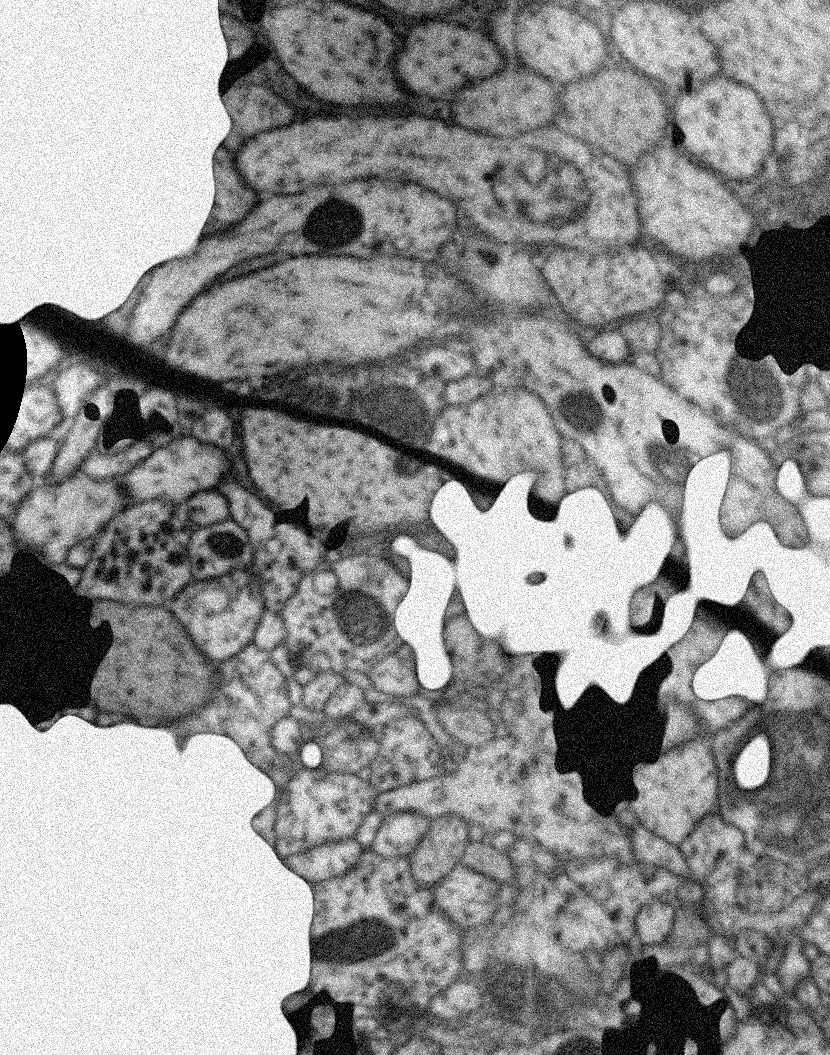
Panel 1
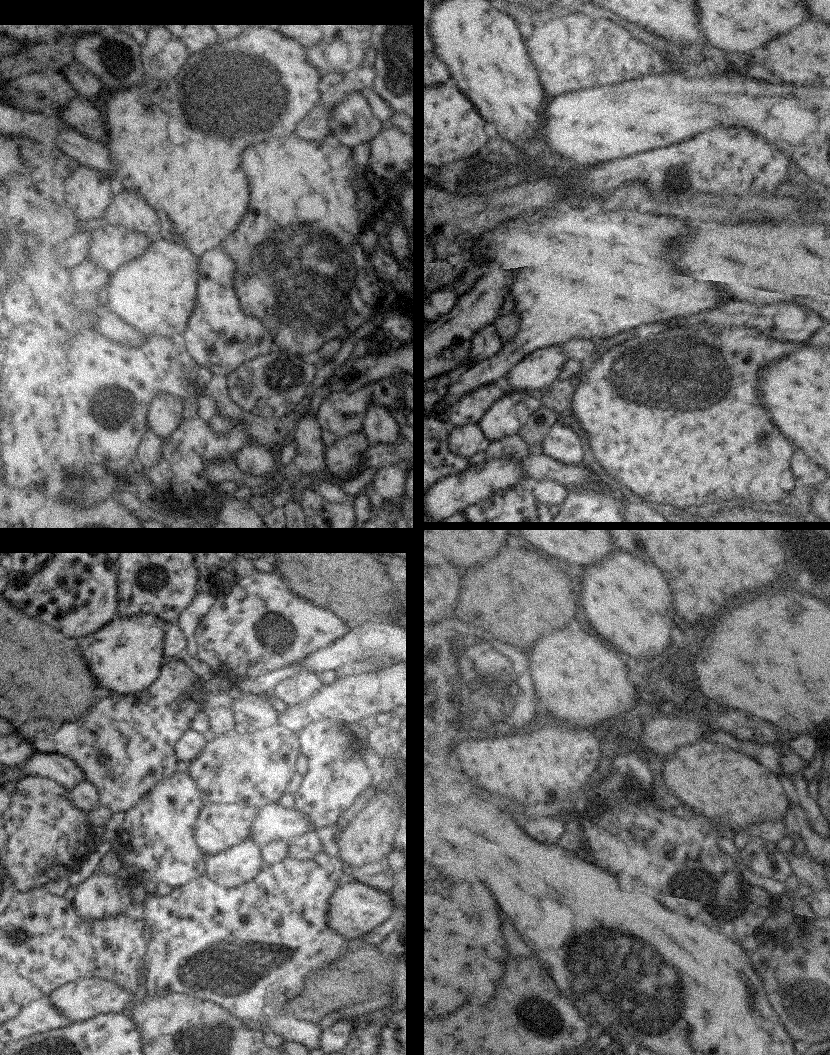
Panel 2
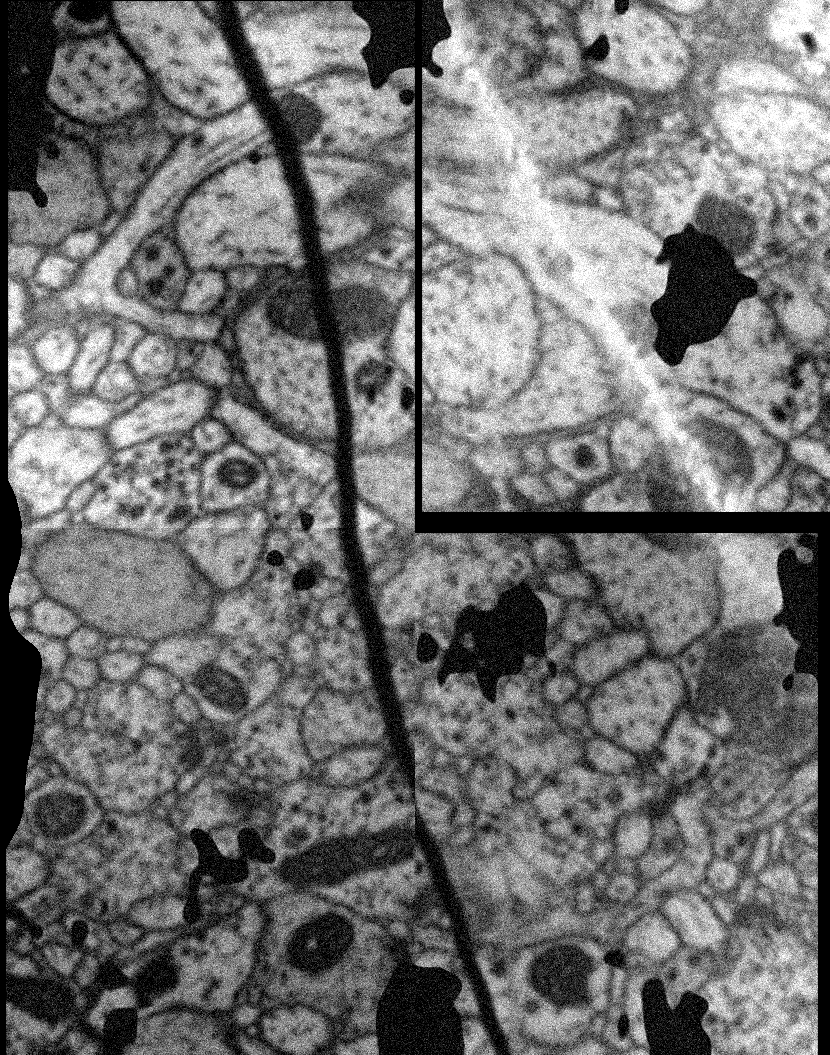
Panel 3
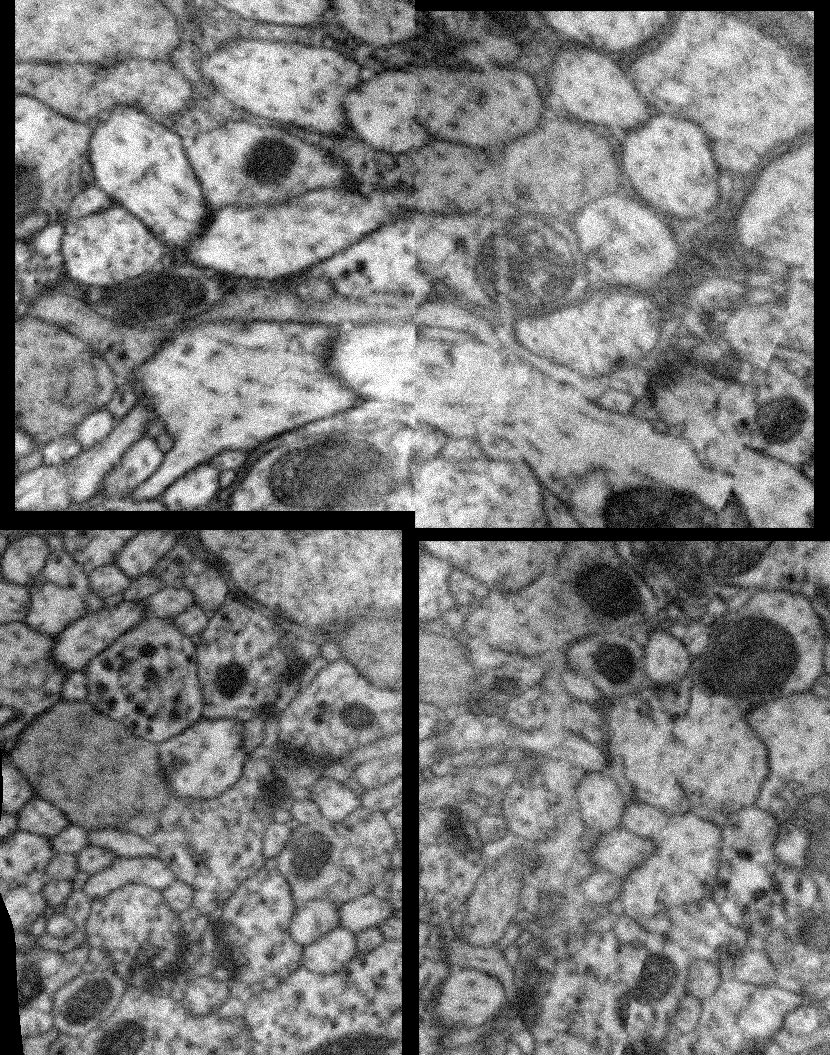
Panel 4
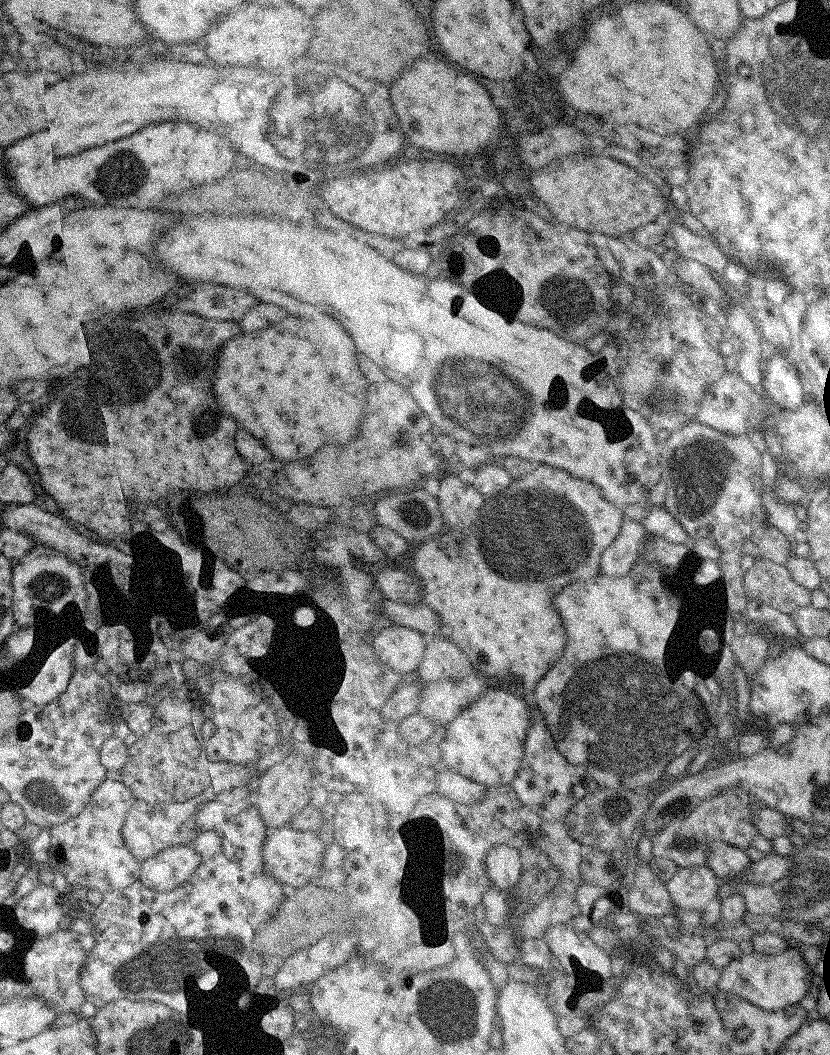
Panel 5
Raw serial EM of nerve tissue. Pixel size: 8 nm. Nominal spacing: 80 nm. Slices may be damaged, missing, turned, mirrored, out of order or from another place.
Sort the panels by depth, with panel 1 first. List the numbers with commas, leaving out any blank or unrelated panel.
1, 3, 5, 2, 4

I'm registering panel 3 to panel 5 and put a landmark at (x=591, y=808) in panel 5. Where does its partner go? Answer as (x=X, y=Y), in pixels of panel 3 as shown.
(x=724, y=780)

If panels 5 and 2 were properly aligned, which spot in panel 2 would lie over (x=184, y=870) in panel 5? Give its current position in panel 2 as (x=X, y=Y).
(x=256, y=872)

